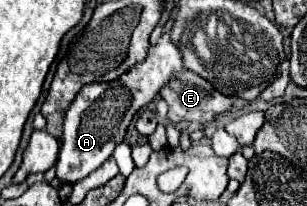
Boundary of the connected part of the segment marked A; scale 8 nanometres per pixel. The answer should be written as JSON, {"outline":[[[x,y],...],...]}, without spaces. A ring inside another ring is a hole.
{"outline":[[[165,33],[157,45],[149,47],[149,55],[143,63],[135,65],[129,73],[111,83],[91,83],[81,89],[81,93],[71,103],[65,123],[63,123],[63,145],[59,151],[59,161],[55,165],[57,179],[61,183],[75,183],[87,177],[91,171],[101,167],[125,137],[125,131],[133,115],[159,93],[167,81],[183,71],[183,61],[179,49],[171,43],[169,33]]]}

